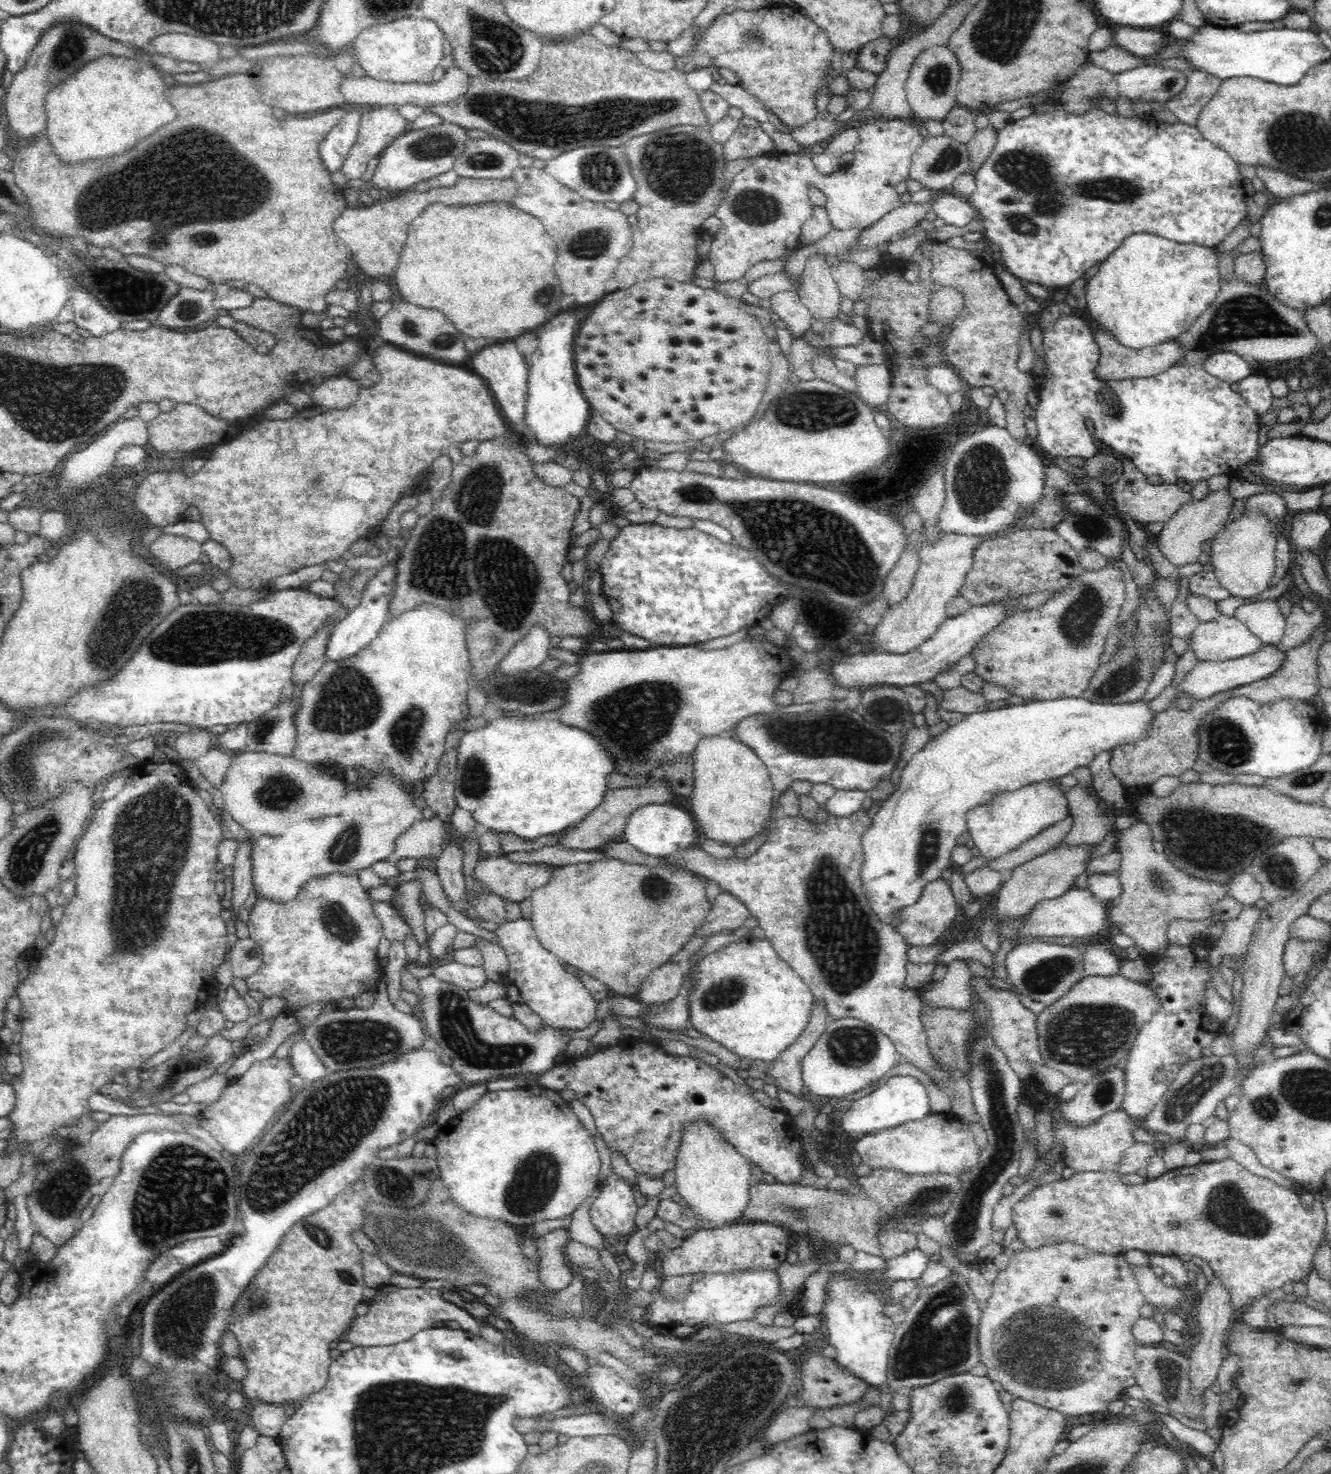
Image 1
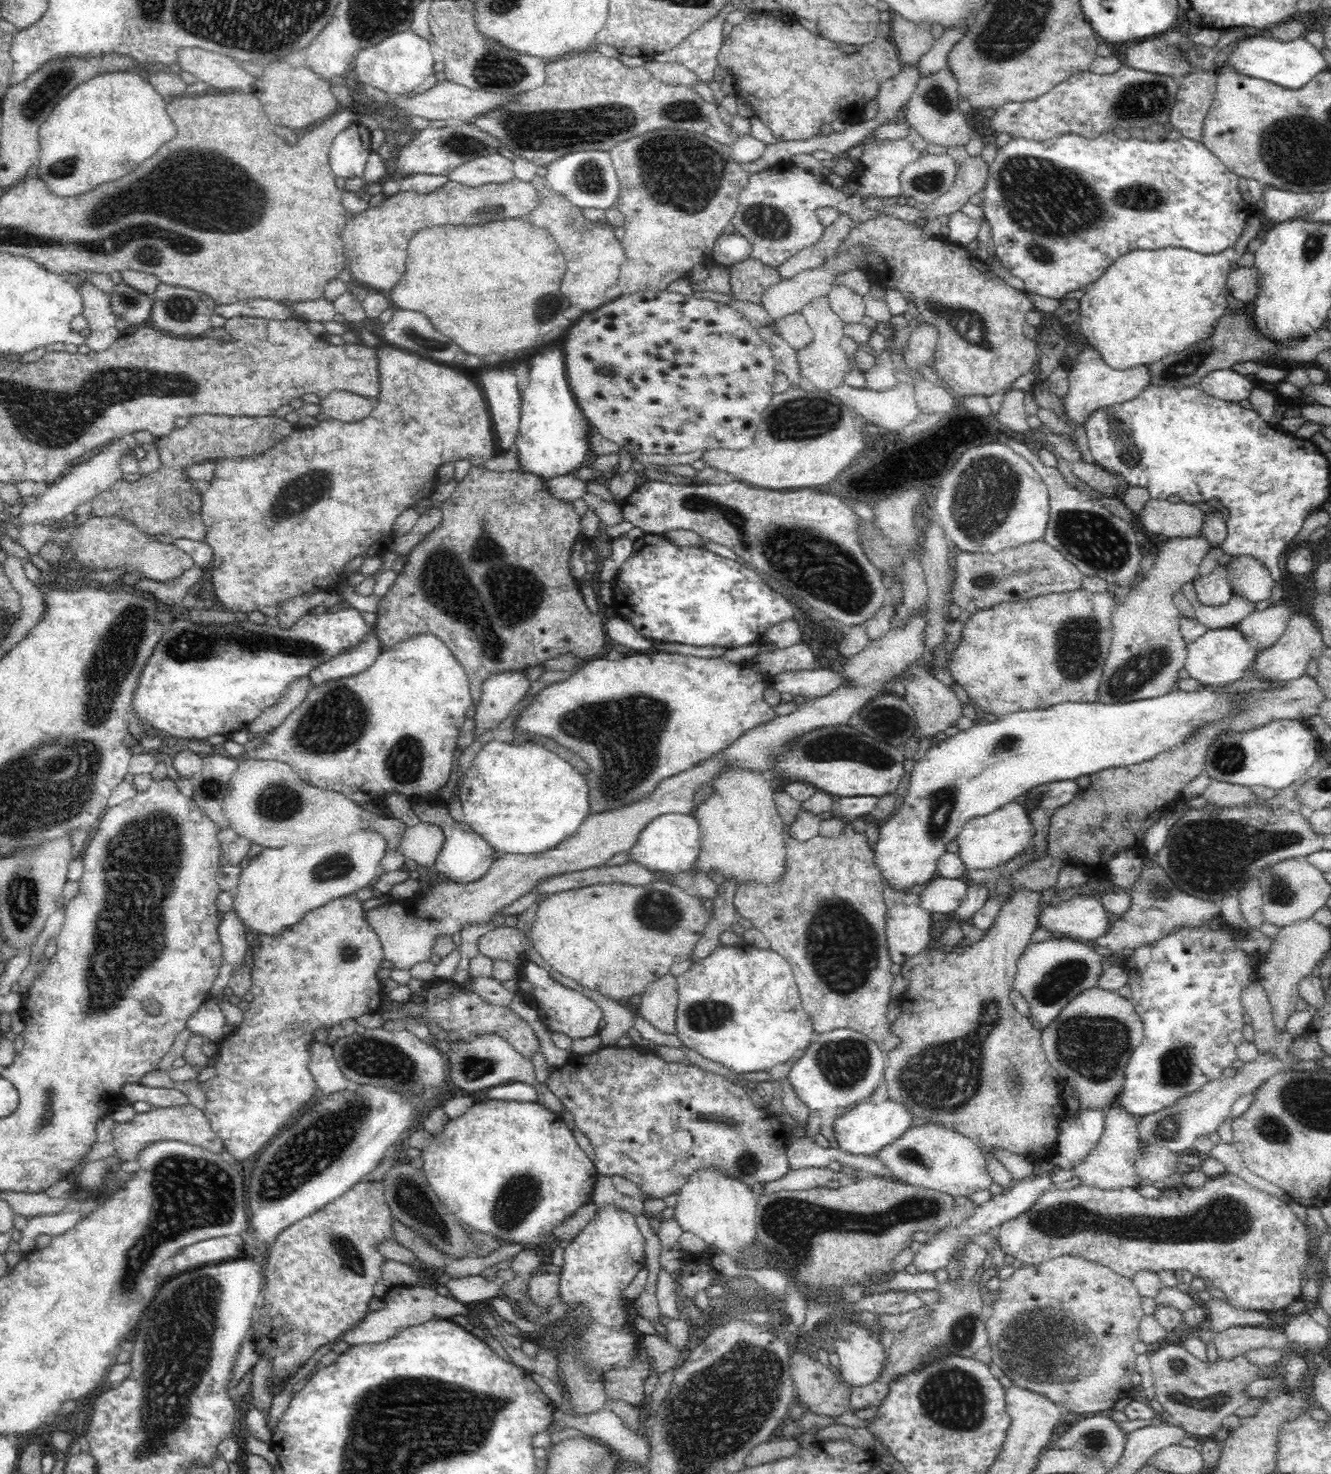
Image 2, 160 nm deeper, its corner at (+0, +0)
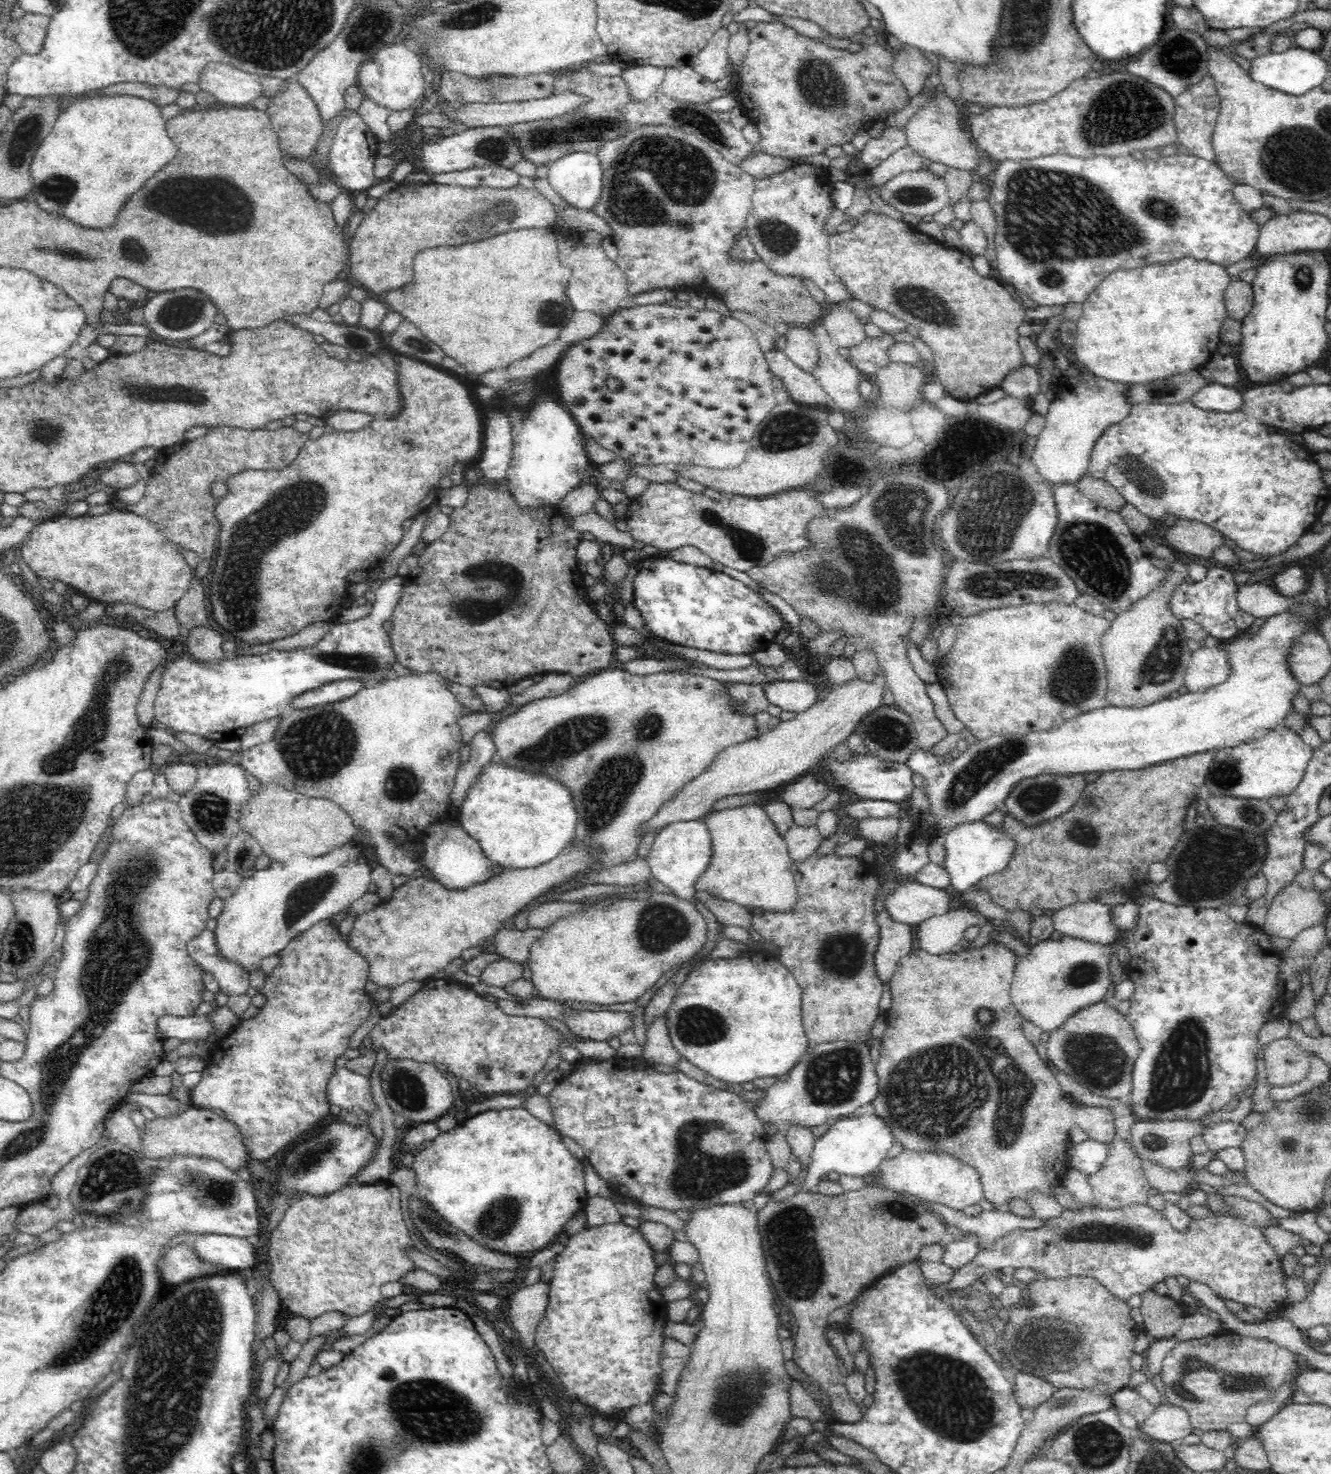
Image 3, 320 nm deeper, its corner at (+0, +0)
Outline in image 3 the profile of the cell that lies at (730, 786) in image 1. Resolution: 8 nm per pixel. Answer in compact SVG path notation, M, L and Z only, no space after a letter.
M742 803L702 816L713 850L708 868L695 880L695 890L738 903L741 907L764 907L787 911L797 899L797 886L791 871L792 858L784 837L776 829L764 804Z

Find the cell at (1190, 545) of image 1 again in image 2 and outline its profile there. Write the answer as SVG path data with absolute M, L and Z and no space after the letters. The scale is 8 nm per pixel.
M1200 531L1198 535L1176 536L1168 538L1160 548L1156 562L1148 571L1144 580L1135 586L1122 604L1118 604L1112 611L1112 642L1106 658L1101 681L1097 688L1096 701L1102 704L1114 704L1124 701L1151 699L1162 696L1171 690L1176 682L1178 672L1184 668L1187 643L1180 630L1179 610L1174 604L1172 594L1192 579L1199 577L1198 565L1202 559L1213 552L1211 543Z

